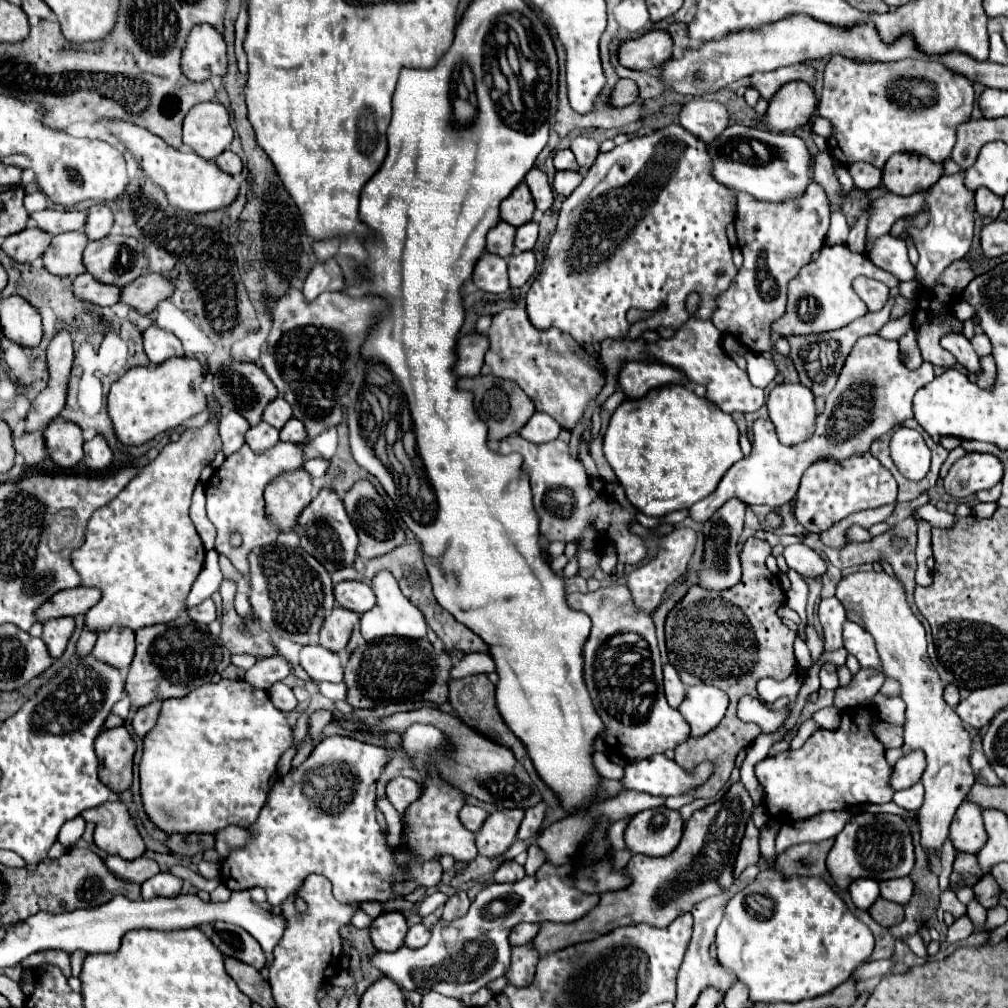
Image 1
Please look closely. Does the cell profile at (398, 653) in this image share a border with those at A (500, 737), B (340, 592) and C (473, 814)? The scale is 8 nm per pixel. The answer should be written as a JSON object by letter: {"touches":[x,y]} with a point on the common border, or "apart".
{"A":{"touches":[448,689]},"B":"apart","C":"apart"}

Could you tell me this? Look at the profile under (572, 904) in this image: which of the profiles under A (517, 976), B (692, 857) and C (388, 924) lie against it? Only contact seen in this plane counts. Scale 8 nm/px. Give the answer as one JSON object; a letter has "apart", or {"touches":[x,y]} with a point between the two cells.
{"A":{"touches":[509,960]},"B":{"touches":[574,920]},"C":{"touches":[389,951]}}

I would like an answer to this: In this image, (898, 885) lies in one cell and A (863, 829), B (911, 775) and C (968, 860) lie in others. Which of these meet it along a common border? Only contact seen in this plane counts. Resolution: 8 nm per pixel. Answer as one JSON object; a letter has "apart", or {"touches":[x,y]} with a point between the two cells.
{"A":{"touches":[894,878]},"B":"apart","C":"apart"}

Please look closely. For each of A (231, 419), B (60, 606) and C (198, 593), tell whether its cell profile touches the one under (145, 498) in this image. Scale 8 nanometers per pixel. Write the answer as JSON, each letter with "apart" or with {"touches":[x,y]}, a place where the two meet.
{"A":{"touches":[219,434]},"B":{"touches":[96,602]},"C":{"touches":[195,581]}}

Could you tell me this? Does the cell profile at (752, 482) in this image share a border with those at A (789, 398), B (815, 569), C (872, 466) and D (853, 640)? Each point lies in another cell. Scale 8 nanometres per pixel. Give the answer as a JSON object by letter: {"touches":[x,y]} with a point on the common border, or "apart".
{"A":{"touches":[796,442]},"B":"apart","C":{"touches":[850,455]},"D":"apart"}

